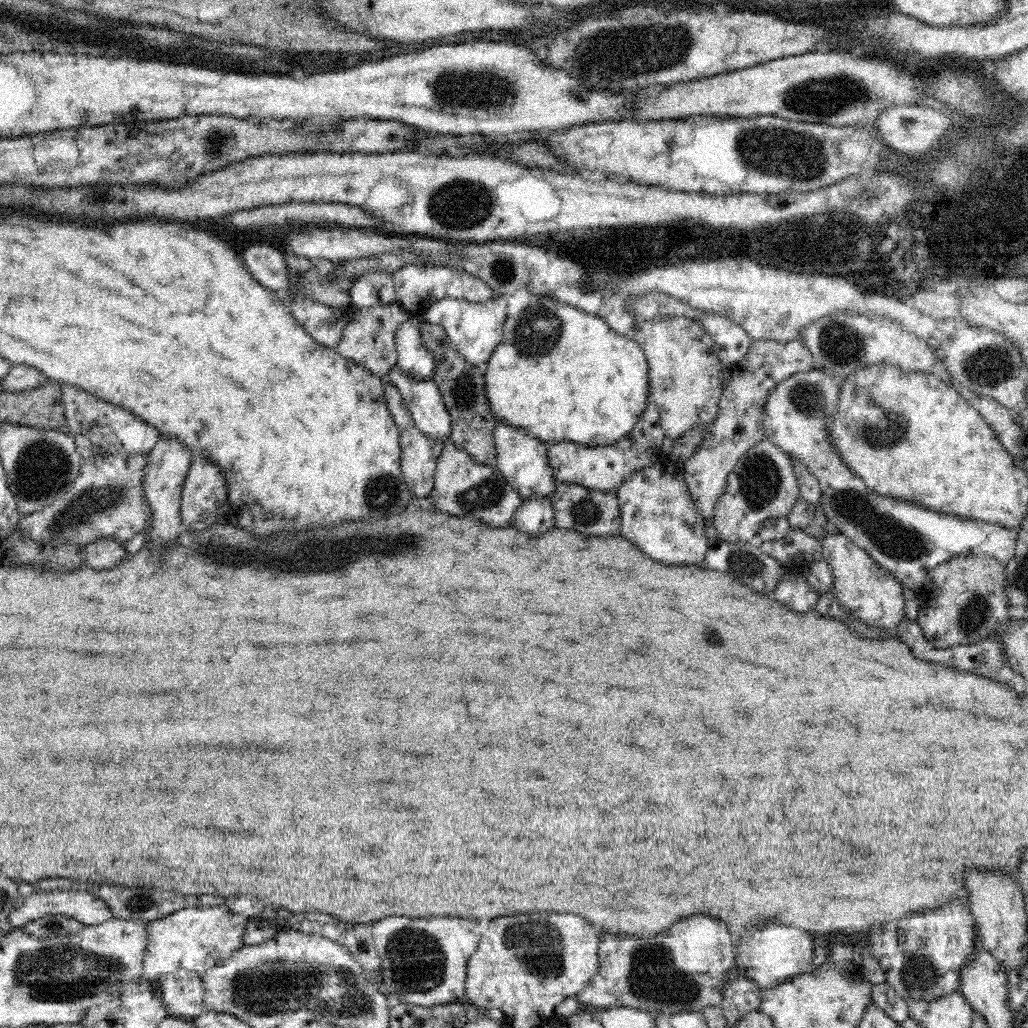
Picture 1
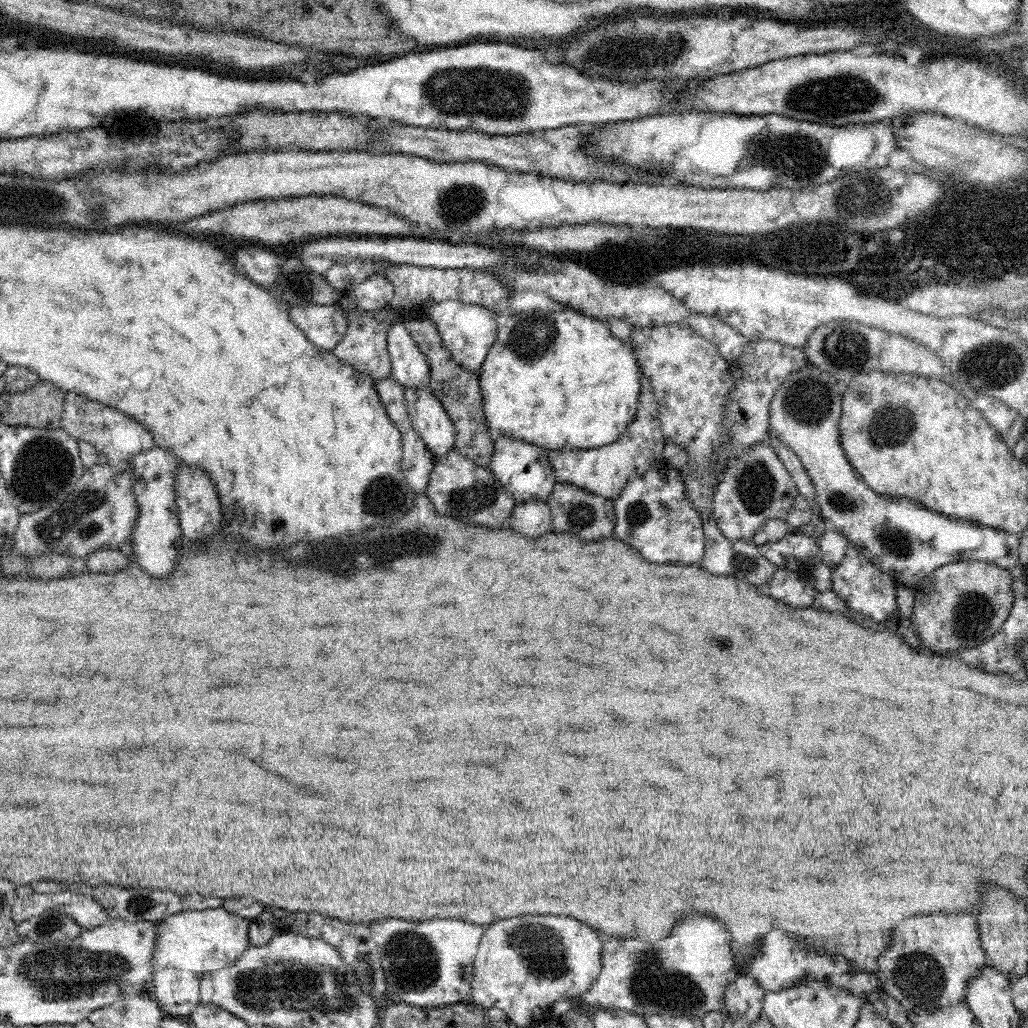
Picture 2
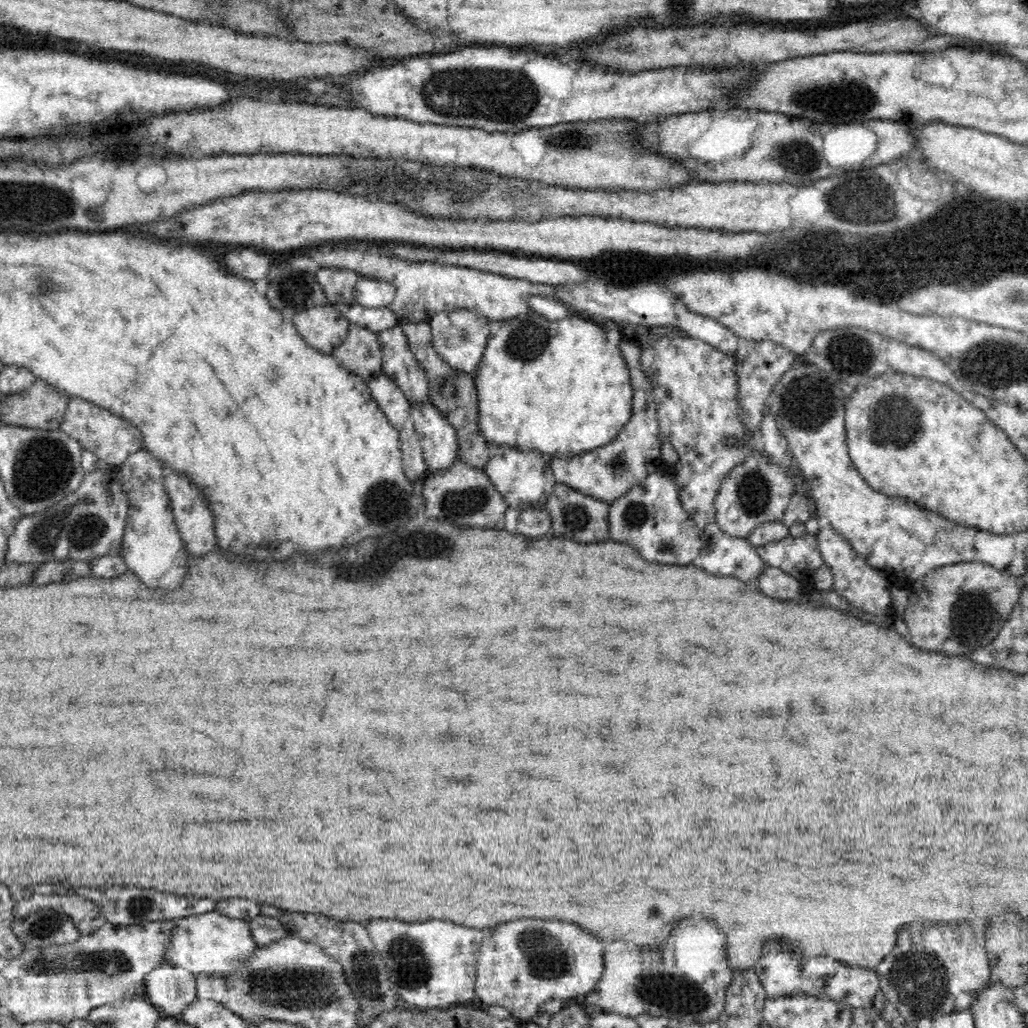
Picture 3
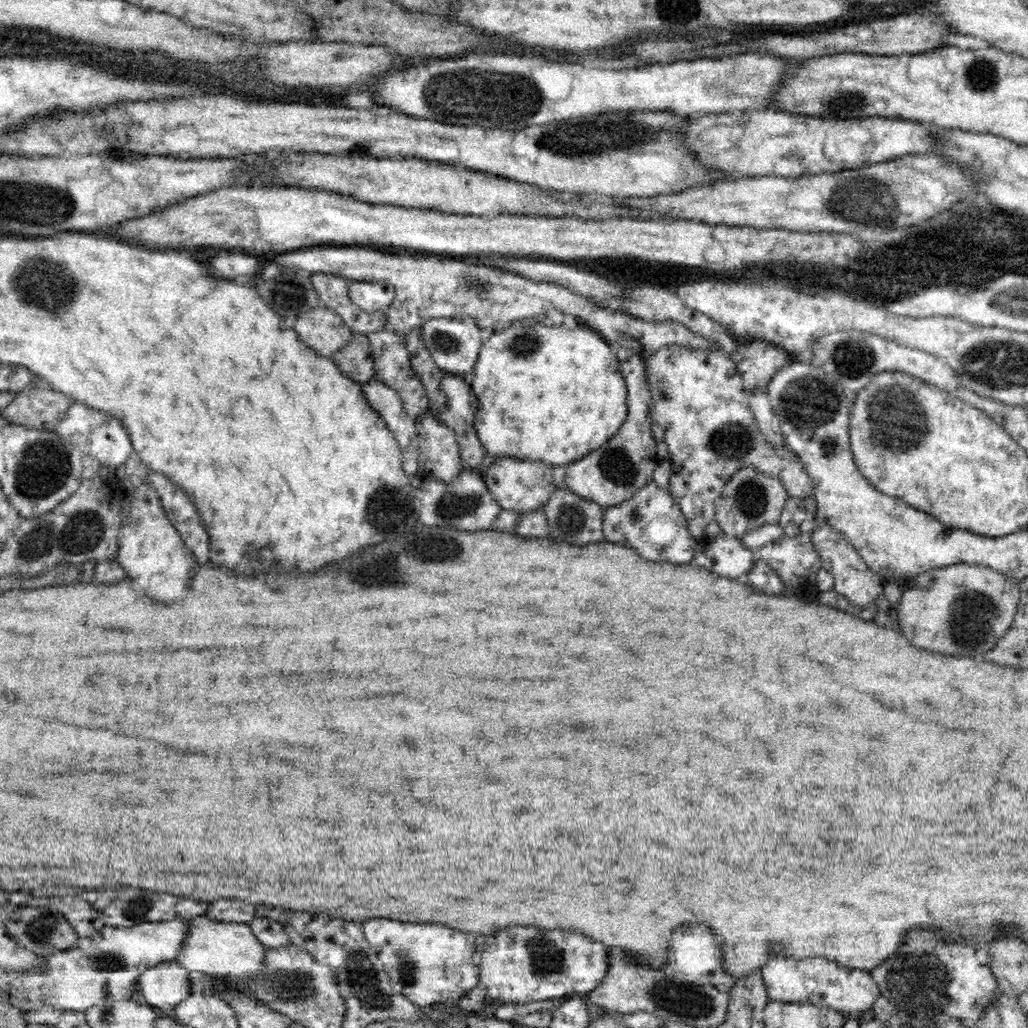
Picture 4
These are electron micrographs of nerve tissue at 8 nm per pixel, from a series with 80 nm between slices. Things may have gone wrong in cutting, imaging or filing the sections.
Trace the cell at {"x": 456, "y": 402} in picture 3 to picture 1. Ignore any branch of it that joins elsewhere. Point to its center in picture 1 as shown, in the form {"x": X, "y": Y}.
{"x": 461, "y": 384}

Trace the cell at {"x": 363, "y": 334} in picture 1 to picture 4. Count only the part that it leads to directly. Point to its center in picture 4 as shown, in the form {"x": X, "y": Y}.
{"x": 354, "y": 361}

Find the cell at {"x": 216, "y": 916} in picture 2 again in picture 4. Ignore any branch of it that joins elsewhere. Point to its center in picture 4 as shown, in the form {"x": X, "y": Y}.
{"x": 230, "y": 951}

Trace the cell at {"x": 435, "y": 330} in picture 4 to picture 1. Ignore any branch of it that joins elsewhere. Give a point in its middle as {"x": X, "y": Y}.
{"x": 475, "y": 329}

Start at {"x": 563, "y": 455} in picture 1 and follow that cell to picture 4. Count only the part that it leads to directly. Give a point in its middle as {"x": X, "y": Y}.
{"x": 625, "y": 465}

